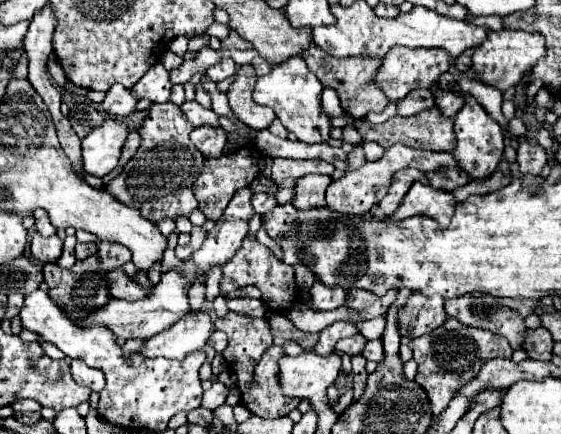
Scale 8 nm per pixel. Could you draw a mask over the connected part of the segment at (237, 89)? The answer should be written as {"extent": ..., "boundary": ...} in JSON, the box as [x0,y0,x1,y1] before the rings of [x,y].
{"extent":[226,65,276,131],"boundary":[[[242,65],[236,71],[236,79],[230,85],[226,95],[228,95],[228,101],[230,101],[230,109],[238,115],[238,119],[242,123],[246,123],[248,127],[260,131],[260,129],[266,129],[266,125],[270,125],[270,121],[276,115],[270,107],[262,107],[262,105],[254,103],[254,99],[252,99],[254,81],[256,81],[254,67]]]}

